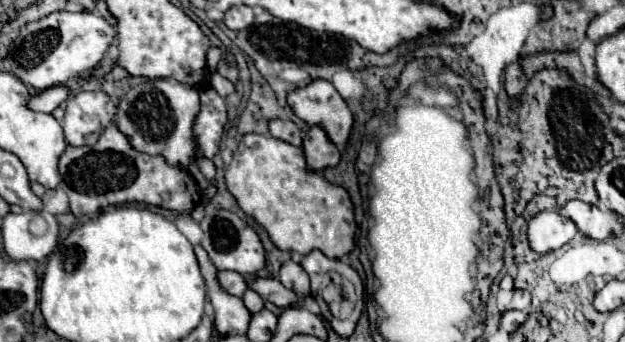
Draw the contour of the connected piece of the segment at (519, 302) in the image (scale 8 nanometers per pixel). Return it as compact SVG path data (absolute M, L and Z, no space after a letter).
M513 290L513 300L509 304L509 310L529 312L529 308L531 308L531 294L525 290Z

